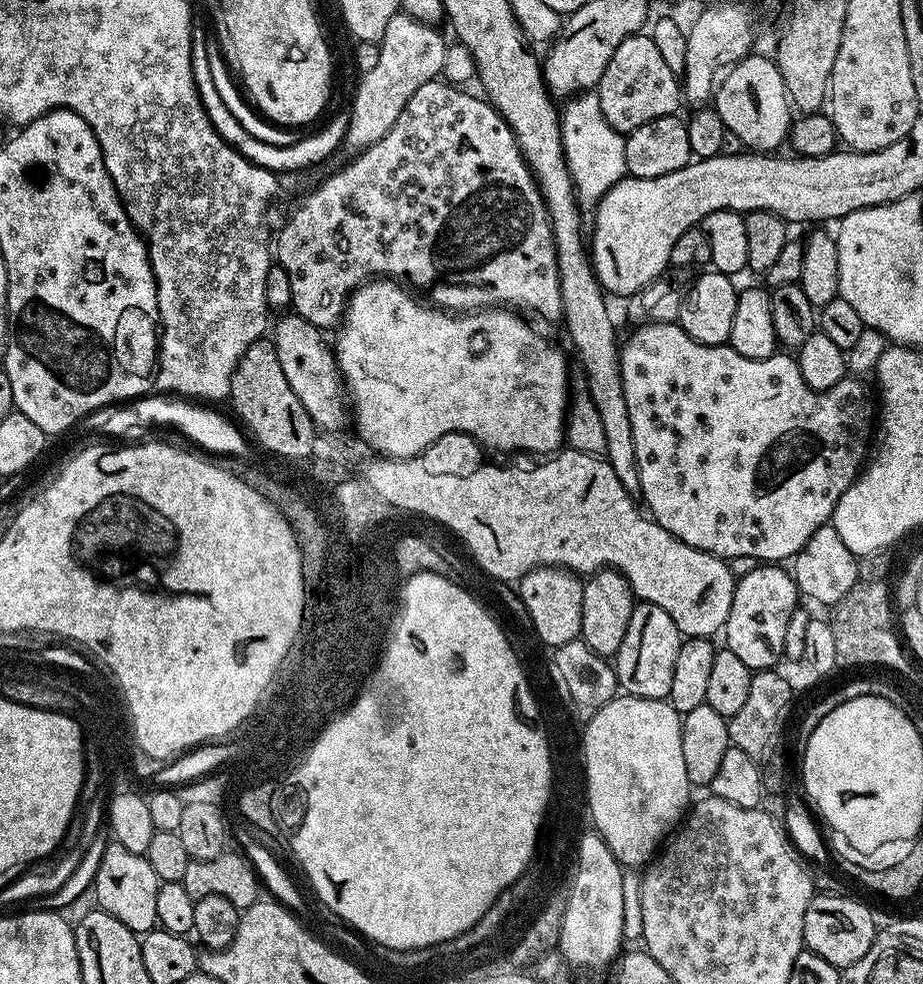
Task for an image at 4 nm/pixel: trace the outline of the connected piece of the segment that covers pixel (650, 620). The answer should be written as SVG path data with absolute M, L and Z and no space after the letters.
M637 603L630 614L630 626L626 626L626 638L622 638L622 646L614 657L617 685L630 696L665 699L670 694L674 661L678 659L681 643L682 637L678 626L674 626L674 618L670 618L662 606Z

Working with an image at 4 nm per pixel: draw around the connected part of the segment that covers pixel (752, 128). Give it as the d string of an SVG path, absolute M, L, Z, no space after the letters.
M749 54L738 63L732 65L723 73L718 87L714 93L714 107L716 113L729 132L738 134L741 145L753 152L772 154L777 151L780 143L787 141L790 136L790 125L794 119L793 109L790 107L788 91L782 82L782 74L778 70L775 59Z

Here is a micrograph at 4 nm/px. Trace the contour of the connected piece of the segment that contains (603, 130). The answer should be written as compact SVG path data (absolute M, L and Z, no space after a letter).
M594 90L578 92L565 104L568 105L565 108L563 105L560 112L560 133L570 178L576 188L576 203L581 209L594 210L600 205L600 199L628 175L625 133L614 130L614 126L606 122L602 102Z

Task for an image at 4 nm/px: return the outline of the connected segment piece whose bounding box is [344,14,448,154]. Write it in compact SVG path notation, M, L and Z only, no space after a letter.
M403 14L390 18L378 41L378 66L359 77L360 85L356 88L356 97L350 107L344 144L352 154L359 154L374 142L386 138L390 126L398 122L398 114L406 110L406 102L410 102L412 95L421 86L426 86L426 82L437 79L443 73L448 44L440 30Z

